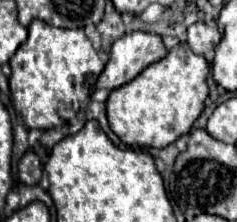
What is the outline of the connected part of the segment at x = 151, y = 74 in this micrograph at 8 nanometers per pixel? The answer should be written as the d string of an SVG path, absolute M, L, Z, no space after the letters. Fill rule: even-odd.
M177 44L165 58L147 66L131 82L111 90L107 98L107 120L111 130L131 148L167 148L177 138L191 132L193 122L205 108L209 64L193 54L187 44Z

